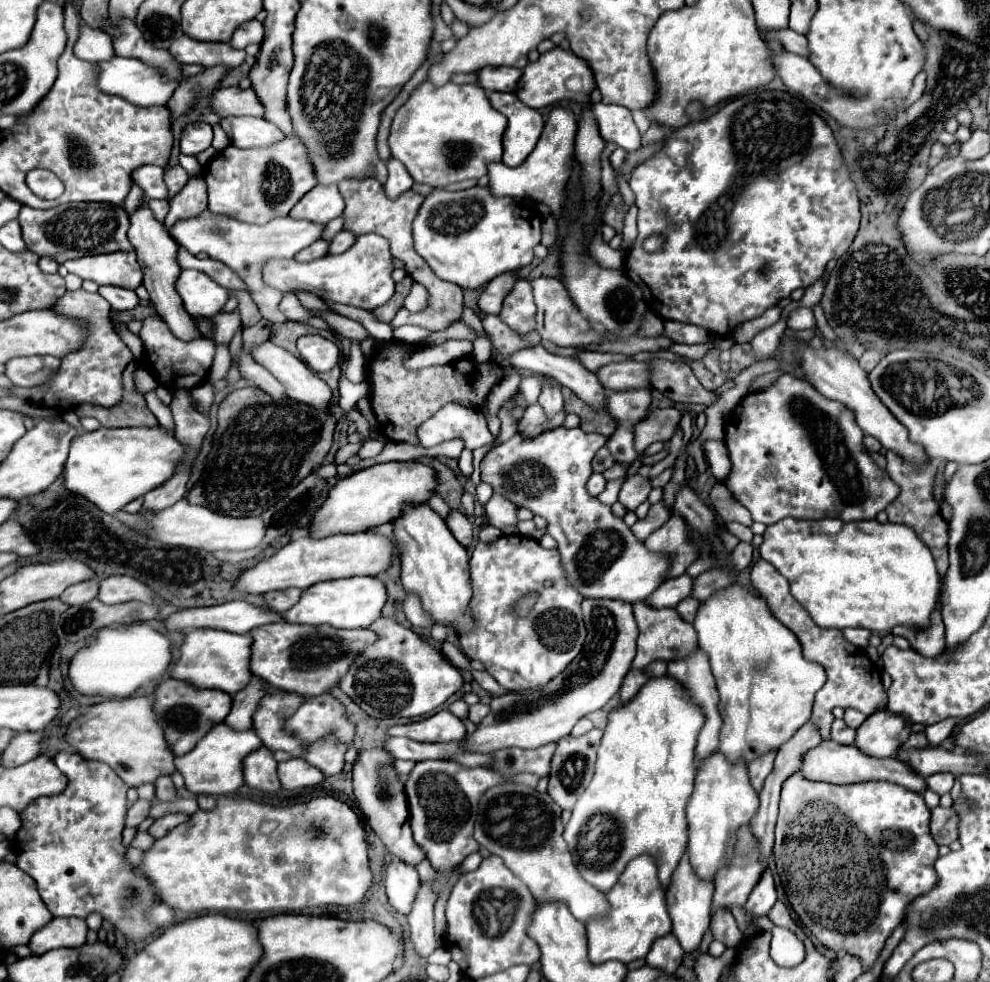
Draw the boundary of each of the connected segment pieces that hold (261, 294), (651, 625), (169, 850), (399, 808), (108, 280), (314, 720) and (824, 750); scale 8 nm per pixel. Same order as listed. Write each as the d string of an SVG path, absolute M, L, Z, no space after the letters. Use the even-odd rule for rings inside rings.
M203 211L199 217L179 221L171 231L171 237L183 245L189 253L207 253L209 257L223 261L233 271L239 273L239 277L251 287L251 297L261 309L261 315L273 323L285 323L289 321L283 313L279 313L277 305L283 297L283 293L275 291L267 283L263 283L263 265L273 259L291 259L295 253L299 253L303 247L309 247L313 241L321 239L323 225L309 223L309 221L293 221L291 217L277 217L269 221L267 225L249 225L235 221L231 217L213 215L211 211Z
M637 601L633 605L633 613L637 619L637 657L633 659L633 669L645 669L653 661L673 661L689 657L697 651L697 633L691 623L685 623L675 609L653 609L645 605L643 601Z
M219 797L213 811L197 811L169 835L157 839L137 867L171 909L201 911L301 911L319 905L355 905L371 887L367 841L355 811L339 799L317 797L309 803L273 807L251 799Z
M369 749L359 755L359 759L353 765L353 791L359 801L361 811L367 817L367 823L377 833L377 837L385 843L387 851L405 863L417 865L425 859L423 851L419 851L417 843L413 841L411 827L409 827L409 809L407 809L407 797L403 791L403 783L397 777L397 771L391 767L391 757L385 753L385 749Z
M117 251L107 255L91 255L65 263L69 273L81 279L91 279L99 285L117 285L135 289L143 281L141 267L135 259L135 251Z
M331 693L307 699L285 723L285 729L295 737L305 739L307 743L315 743L325 735L335 735L341 741L351 743L355 735L345 707Z
M823 741L819 747L811 749L803 757L801 773L811 781L825 781L825 783L837 783L837 785L849 785L849 783L861 783L861 781L889 781L889 783L901 783L901 787L907 787L909 791L921 793L927 789L925 779L921 775L913 775L905 763L901 763L897 757L877 759L869 757L863 751L859 751L855 745L839 745L833 741Z

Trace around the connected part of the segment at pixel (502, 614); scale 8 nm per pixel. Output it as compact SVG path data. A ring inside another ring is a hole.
M503 535L493 543L477 543L471 555L471 581L473 581L473 601L471 609L477 619L477 627L471 633L459 637L461 649L469 659L477 659L485 665L487 673L507 691L525 691L541 687L557 677L581 651L585 641L585 625L581 615L583 597L563 579L559 553L555 549L543 549L535 539L523 535ZM545 581L551 581L551 587L545 587ZM537 591L539 599L531 615L517 617L513 613L513 603L521 595Z

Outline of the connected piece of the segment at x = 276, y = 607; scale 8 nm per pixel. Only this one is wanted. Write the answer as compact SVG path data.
M291 587L289 591L269 591L269 595L265 595L265 599L269 603L269 609L283 613L283 611L289 611L301 599L301 593L303 593L301 589Z

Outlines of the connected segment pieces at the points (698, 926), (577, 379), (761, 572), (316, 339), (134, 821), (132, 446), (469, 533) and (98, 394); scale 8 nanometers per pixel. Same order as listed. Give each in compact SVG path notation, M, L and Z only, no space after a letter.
M687 855L681 859L679 867L673 873L673 883L667 889L667 911L673 923L671 933L677 937L677 941L681 943L683 951L689 955L693 951L699 949L703 935L709 929L711 923L711 897L713 897L713 883L711 881L701 881L697 879L697 875L693 873L693 867L687 861Z
M537 345L535 349L517 351L511 357L511 367L529 369L553 377L563 387L569 387L583 403L587 403L595 411L605 409L607 405L605 387L601 387L595 373L589 373L581 363L569 357L559 357L545 351L545 347L541 345Z
M765 559L755 563L753 571L751 571L751 581L753 581L753 587L757 589L757 593L761 597L765 597L773 615L787 629L791 629L795 633L795 637L799 639L799 643L803 647L805 659L819 663L827 673L827 683L817 691L813 715L811 715L811 723L815 723L815 727L819 729L823 739L831 739L831 723L833 723L831 709L833 707L853 707L865 715L871 715L877 707L881 707L881 703L887 703L887 693L883 689L881 675L879 675L877 667L873 665L873 661L867 657L867 653L863 649L851 645L849 641L845 641L841 631L817 627L809 619L809 613L789 593L787 579L781 577L781 573L771 563L767 563Z
M305 335L299 337L297 341L297 349L301 351L303 361L315 371L329 371L337 359L339 359L339 349L335 343L319 337L319 335Z
M143 799L135 801L135 803L131 805L131 809L127 811L125 827L137 827L143 819L147 819L147 817L149 817L149 807L151 807L149 801L143 801Z
M161 425L133 429L101 427L93 433L77 435L71 441L71 453L65 463L65 487L113 515L133 499L143 497L153 487L159 487L159 483L173 477L183 455L185 447L175 439L175 433Z
M451 511L449 519L447 519L447 527L451 529L451 533L455 535L455 539L463 545L463 547L469 547L473 543L473 523L467 515L463 515L461 511Z
M85 289L67 291L53 307L53 311L59 311L61 315L75 315L89 323L89 337L81 351L75 351L61 361L59 373L47 383L33 389L13 387L13 395L39 403L43 407L57 407L57 409L71 409L81 403L97 403L101 407L113 407L121 401L123 387L121 387L121 371L123 367L133 361L133 353L129 347L121 341L117 333L113 333L113 327L109 323L111 307L99 293L87 293Z

